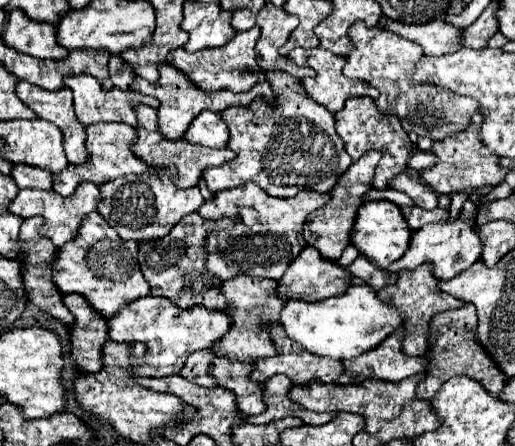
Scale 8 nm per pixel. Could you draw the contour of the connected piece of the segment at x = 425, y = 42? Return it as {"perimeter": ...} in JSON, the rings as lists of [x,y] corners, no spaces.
{"perimeter":[[[383,16],[377,24],[387,30],[393,30],[395,34],[399,34],[407,40],[415,40],[427,56],[443,56],[443,54],[451,54],[451,52],[457,52],[459,48],[463,48],[463,46],[459,46],[459,28],[455,28],[443,20],[431,20],[427,24],[405,26],[405,24],[393,22]]]}

